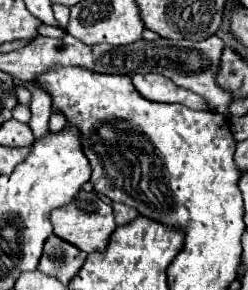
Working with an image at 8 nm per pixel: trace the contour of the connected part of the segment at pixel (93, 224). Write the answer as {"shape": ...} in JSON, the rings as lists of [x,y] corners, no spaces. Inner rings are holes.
{"shape":[[[79,191],[77,197],[69,205],[55,209],[51,213],[51,225],[53,225],[53,233],[59,239],[75,245],[77,249],[81,249],[85,253],[103,251],[107,247],[107,243],[109,243],[111,233],[117,227],[111,205],[103,203],[95,193],[85,193],[85,191]]]}

